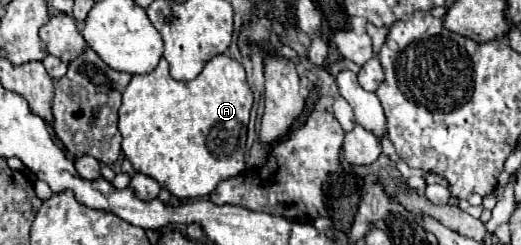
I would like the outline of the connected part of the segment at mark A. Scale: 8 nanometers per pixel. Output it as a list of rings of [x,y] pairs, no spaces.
[[[215,55],[207,65],[205,69],[199,73],[197,79],[193,81],[175,81],[171,79],[169,75],[169,65],[165,59],[159,61],[157,69],[151,71],[151,73],[145,73],[145,75],[133,75],[133,79],[129,81],[129,85],[125,87],[123,91],[123,103],[119,107],[119,131],[123,135],[123,143],[121,143],[121,149],[125,153],[125,157],[131,161],[133,169],[137,173],[143,173],[151,179],[155,179],[163,189],[167,189],[171,195],[179,197],[179,199],[193,199],[193,197],[205,197],[209,195],[219,181],[223,179],[229,179],[229,177],[235,177],[235,175],[241,175],[245,171],[245,139],[247,139],[247,123],[249,123],[249,111],[251,111],[251,105],[253,105],[253,93],[247,85],[247,79],[245,79],[245,69],[231,57],[227,55]]]

